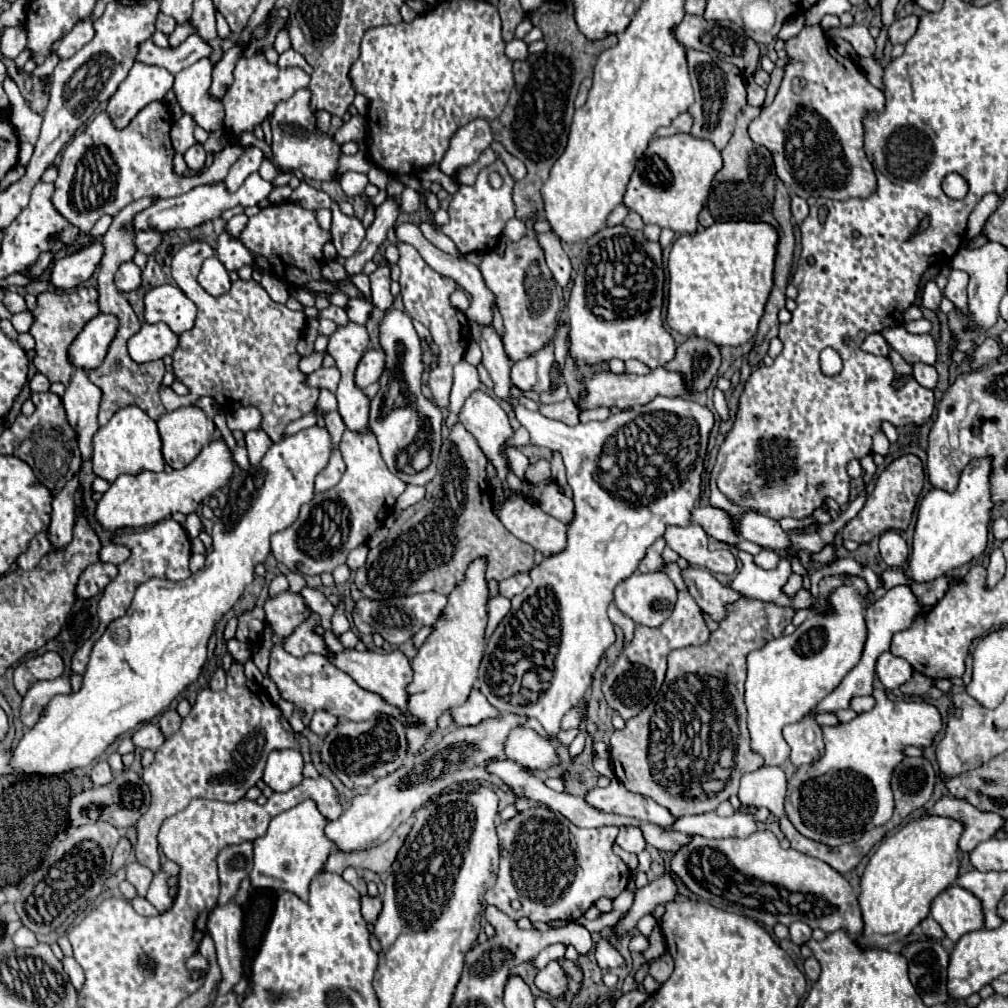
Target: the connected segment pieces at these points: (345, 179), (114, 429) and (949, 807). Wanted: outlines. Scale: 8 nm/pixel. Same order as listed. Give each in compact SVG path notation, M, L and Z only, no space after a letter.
M345 172L339 180L343 192L351 198L351 196L361 196L365 186L367 186L367 178L361 172Z
M135 404L125 406L113 414L113 418L95 432L93 436L93 472L107 480L115 482L121 474L137 474L141 470L161 472L165 466L161 454L161 436L157 430L157 422L147 416Z
M947 796L941 798L929 810L929 814L953 818L953 820L963 824L963 834L959 838L959 850L961 852L971 852L979 842L993 838L995 832L999 832L1005 824L1005 820L993 812L981 812L965 800L947 798Z

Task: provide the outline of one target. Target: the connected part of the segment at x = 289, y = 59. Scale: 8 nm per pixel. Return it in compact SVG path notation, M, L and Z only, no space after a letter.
M285 50L281 56L279 56L279 62L277 62L277 66L279 68L287 68L287 66L297 66L297 68L303 68L307 74L311 74L313 70L311 70L311 66L305 62L305 58L299 54L299 52L295 52L295 50Z

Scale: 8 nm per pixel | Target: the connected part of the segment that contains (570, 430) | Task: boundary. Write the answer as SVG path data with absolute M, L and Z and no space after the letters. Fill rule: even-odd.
M483 326L479 346L483 352L483 366L487 368L493 380L495 396L513 406L517 420L529 432L529 446L545 446L561 452L567 468L567 482L573 488L573 502L575 502L575 518L567 526L567 548L561 554L549 556L539 566L535 566L531 570L531 580L533 580L531 586L521 596L511 599L512 608L519 610L525 596L537 592L537 588L545 588L545 584L549 584L549 588L557 592L557 606L561 612L563 626L561 626L561 644L557 648L557 656L554 660L551 686L541 694L541 700L537 700L537 704L529 704L525 708L513 708L513 704L496 696L486 682L485 675L490 663L488 655L479 667L480 690L489 703L501 712L507 710L515 714L535 716L545 728L547 738L553 744L561 746L561 742L557 742L555 738L561 730L561 718L583 700L587 688L591 686L593 672L597 670L603 652L615 642L613 624L607 616L607 604L613 600L615 586L637 570L639 560L645 556L647 548L657 538L663 536L667 524L677 524L677 526L689 524L691 508L699 502L699 494L701 494L699 490L701 472L703 472L709 430L713 428L713 414L711 410L707 410L705 406L693 400L657 396L653 402L649 402L641 410L617 412L617 416L609 416L607 422L587 422L587 424L567 426L559 420L545 418L541 412L527 410L517 398L511 398L511 380L509 380L511 364L505 356L501 338L491 326ZM645 416L651 416L649 420L657 422L663 434L677 436L677 446L663 456L665 464L661 468L655 468L649 462L651 456L645 456L643 452L641 454L637 452L637 458L633 462L615 462L607 454L607 444L615 440L617 430L627 428L627 422L631 424L635 418L643 418L647 422Z

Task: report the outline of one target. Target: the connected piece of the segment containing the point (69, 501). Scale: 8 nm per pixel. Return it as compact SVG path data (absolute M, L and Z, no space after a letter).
M73 476L61 492L55 494L53 498L53 512L51 512L51 524L49 524L49 538L53 546L65 548L69 540L73 538L73 526L75 526L75 504L73 504L73 494L79 486L79 478Z

